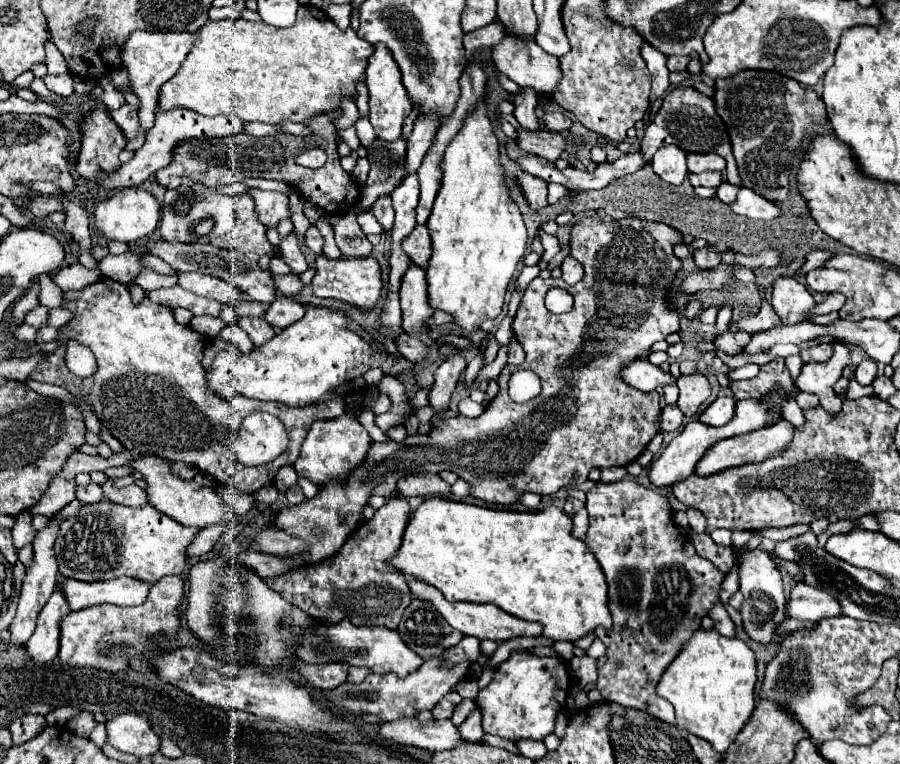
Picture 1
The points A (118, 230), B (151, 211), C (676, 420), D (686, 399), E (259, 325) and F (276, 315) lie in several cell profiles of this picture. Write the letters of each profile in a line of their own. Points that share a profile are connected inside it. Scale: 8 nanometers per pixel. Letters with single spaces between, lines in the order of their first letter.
A B
C
D
E
F

